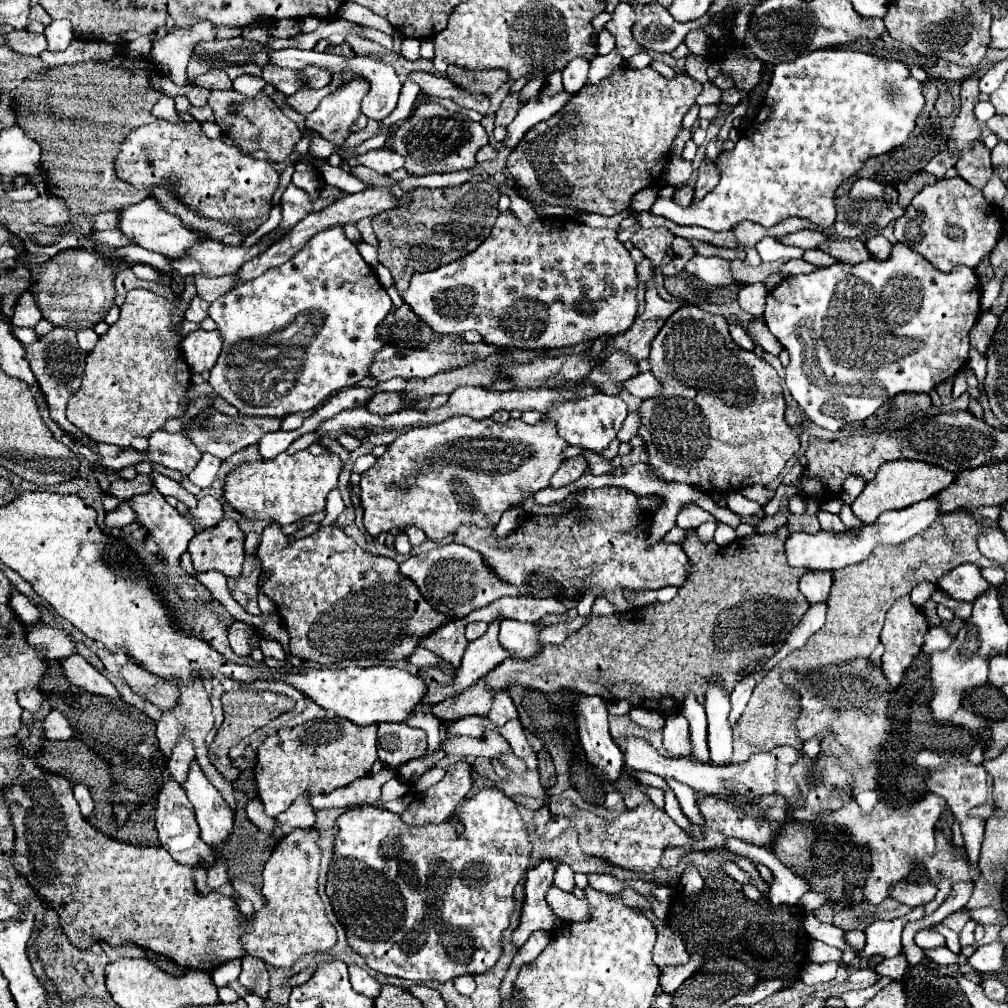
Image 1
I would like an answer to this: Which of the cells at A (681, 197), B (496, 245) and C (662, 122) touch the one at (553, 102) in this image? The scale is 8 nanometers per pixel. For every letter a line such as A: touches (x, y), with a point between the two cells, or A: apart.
A: apart
B: apart
C: touches (541, 122)

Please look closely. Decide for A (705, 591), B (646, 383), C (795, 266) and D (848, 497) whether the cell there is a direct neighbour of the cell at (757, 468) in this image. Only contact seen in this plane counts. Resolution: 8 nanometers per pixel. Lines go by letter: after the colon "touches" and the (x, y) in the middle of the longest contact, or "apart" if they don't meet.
A: apart
B: touches (657, 381)
C: apart
D: apart

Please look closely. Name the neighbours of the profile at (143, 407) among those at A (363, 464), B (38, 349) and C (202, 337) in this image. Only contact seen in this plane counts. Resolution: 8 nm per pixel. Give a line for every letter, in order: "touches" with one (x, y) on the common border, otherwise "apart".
A: apart
B: touches (70, 398)
C: touches (183, 356)

